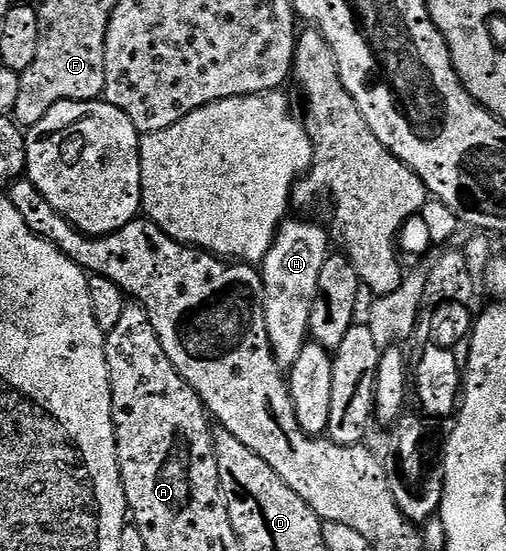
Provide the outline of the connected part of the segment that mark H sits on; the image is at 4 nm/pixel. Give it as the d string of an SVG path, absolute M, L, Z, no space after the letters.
M286 218L277 229L271 250L267 250L265 259L259 264L267 334L273 357L282 366L294 364L307 343L309 319L319 300L319 274L323 262L331 254L330 233L326 232L317 224Z

